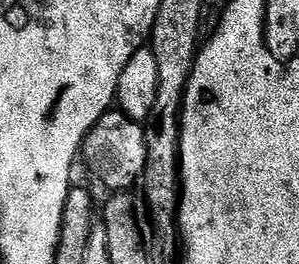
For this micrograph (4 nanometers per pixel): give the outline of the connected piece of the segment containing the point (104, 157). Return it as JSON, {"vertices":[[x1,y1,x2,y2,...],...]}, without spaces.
{"vertices":[[111,109,95,121,95,125,85,135,81,145,80,158,85,159,89,171,113,193,125,193,142,182,147,165,147,137,145,128,119,109]]}

